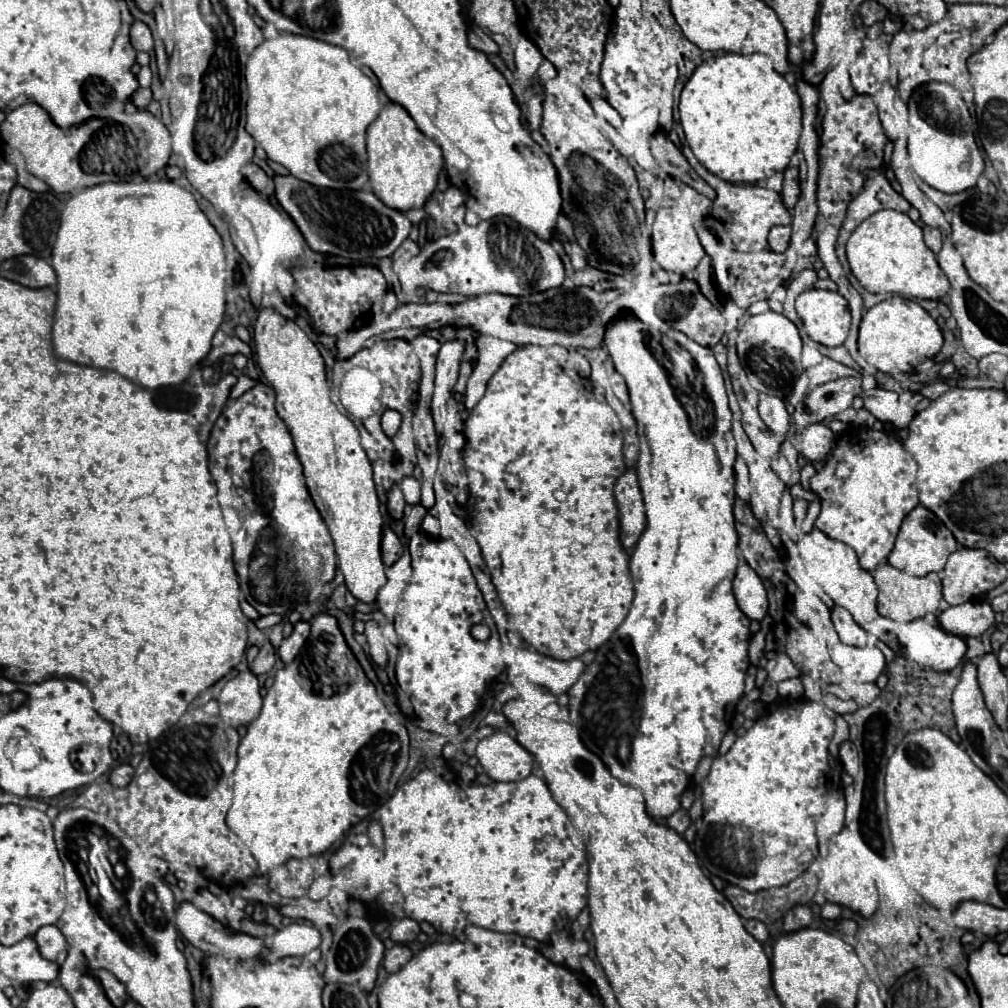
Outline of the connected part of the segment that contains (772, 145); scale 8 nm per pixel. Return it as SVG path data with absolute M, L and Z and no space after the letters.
M723 53L703 61L681 93L679 113L687 143L695 157L719 179L731 183L759 183L785 171L799 147L803 129L803 103L799 93L773 69L771 59L763 53Z

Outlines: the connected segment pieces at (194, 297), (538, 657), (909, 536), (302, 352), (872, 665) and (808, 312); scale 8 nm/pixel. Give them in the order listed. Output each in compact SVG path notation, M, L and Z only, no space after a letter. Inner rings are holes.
M139 177L133 181L91 185L91 187L85 187L81 191L73 193L61 213L61 227L59 227L57 241L53 245L51 263L53 263L53 269L59 279L59 283L57 283L59 301L57 301L57 313L55 313L55 325L53 325L53 345L55 345L55 351L59 357L79 363L79 365L91 365L91 367L119 371L121 375L129 377L131 381L153 389L159 385L173 385L173 383L185 381L189 377L191 367L209 353L211 337L217 331L217 327L221 325L223 313L225 313L225 282L228 275L225 271L223 241L221 241L221 235L207 221L205 213L199 209L193 193L179 187L175 181Z
M527 649L519 657L519 661L521 661L521 669L535 685L544 687L557 697L566 693L585 669L581 657L557 659L543 655L535 649Z
M917 505L905 519L899 529L897 541L893 551L889 553L889 563L909 575L927 575L931 571L941 571L945 567L945 561L951 553L959 549L957 539L951 535L951 531L923 505Z
M261 309L253 327L253 341L261 373L277 393L275 409L293 437L307 489L331 531L345 585L361 603L375 603L379 589L387 583L381 555L385 520L379 511L381 503L373 483L373 467L359 443L359 429L329 399L323 359L315 343L309 341L293 319L283 317L275 309Z
M839 643L831 649L831 659L843 669L843 673L859 683L873 683L887 665L883 651L875 645L845 645Z
M811 289L797 297L797 313L807 335L827 347L843 345L851 331L851 305L835 291Z

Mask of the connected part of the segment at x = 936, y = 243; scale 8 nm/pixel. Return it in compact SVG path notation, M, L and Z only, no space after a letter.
M925 225L923 227L923 233L925 233L925 243L927 243L927 247L931 249L931 251L939 251L941 249L941 241L943 241L943 237L941 237L941 231L937 229L937 227L929 227L929 225Z

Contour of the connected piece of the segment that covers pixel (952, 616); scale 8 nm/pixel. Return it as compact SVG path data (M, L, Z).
M967 601L941 613L939 623L945 631L965 637L979 637L991 627L991 623L995 623L997 615L995 611L991 611L989 603L983 603L983 609L987 611L981 611L981 601Z

